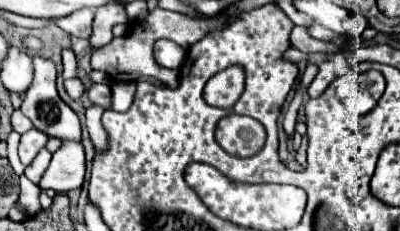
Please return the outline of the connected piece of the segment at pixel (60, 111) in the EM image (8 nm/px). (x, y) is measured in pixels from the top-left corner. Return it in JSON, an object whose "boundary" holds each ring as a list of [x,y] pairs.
{"boundary":[[[35,56],[33,58],[33,66],[35,66],[35,78],[25,94],[25,100],[21,104],[23,114],[33,122],[33,126],[41,132],[45,132],[49,138],[59,138],[59,140],[75,140],[81,142],[81,124],[77,114],[59,98],[57,88],[55,88],[55,64],[47,58]]]}

